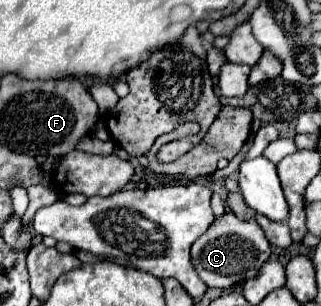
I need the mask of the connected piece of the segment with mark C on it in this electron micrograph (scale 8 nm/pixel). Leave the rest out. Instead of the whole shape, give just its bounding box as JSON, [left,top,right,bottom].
[192,212,270,288]

